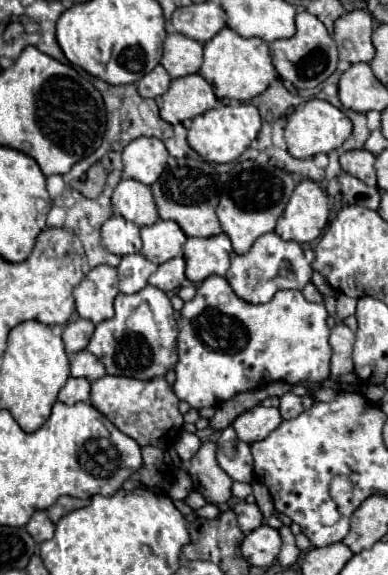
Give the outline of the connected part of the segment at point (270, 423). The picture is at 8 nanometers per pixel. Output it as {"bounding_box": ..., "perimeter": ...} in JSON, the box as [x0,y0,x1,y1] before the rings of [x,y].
{"bounding_box":[233,405,281,443],"perimeter":[[[257,405],[255,409],[249,409],[247,413],[239,415],[233,421],[233,429],[237,431],[239,439],[253,443],[265,439],[273,429],[279,427],[279,423],[281,423],[281,415],[277,407]]]}

